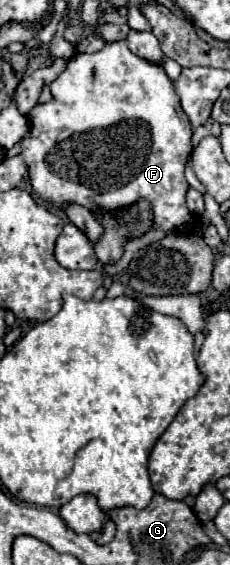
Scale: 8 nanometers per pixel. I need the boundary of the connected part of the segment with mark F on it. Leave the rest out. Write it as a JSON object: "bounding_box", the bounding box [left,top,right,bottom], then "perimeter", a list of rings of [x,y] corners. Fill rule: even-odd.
{"bounding_box":[18,41,200,233],"perimeter":[[[114,41],[96,53],[76,53],[70,57],[66,69],[50,83],[50,89],[54,101],[38,103],[30,109],[30,129],[18,143],[28,167],[30,185],[40,199],[56,209],[76,203],[88,211],[102,209],[108,213],[146,199],[154,207],[152,229],[172,233],[192,231],[198,225],[200,217],[194,217],[186,207],[188,183],[184,179],[184,167],[192,153],[192,127],[162,65],[134,55],[126,41]],[[122,119],[122,127],[112,127]]]}

